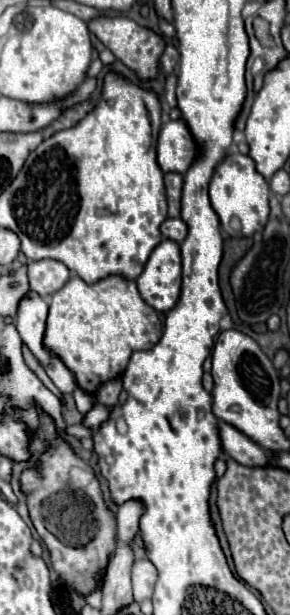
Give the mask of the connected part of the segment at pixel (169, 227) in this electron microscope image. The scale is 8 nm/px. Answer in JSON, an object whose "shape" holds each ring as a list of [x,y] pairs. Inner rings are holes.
{"shape":[[[166,218],[160,226],[160,232],[162,232],[164,238],[174,240],[174,242],[180,244],[186,238],[188,228],[186,228],[186,222],[182,218]]]}

